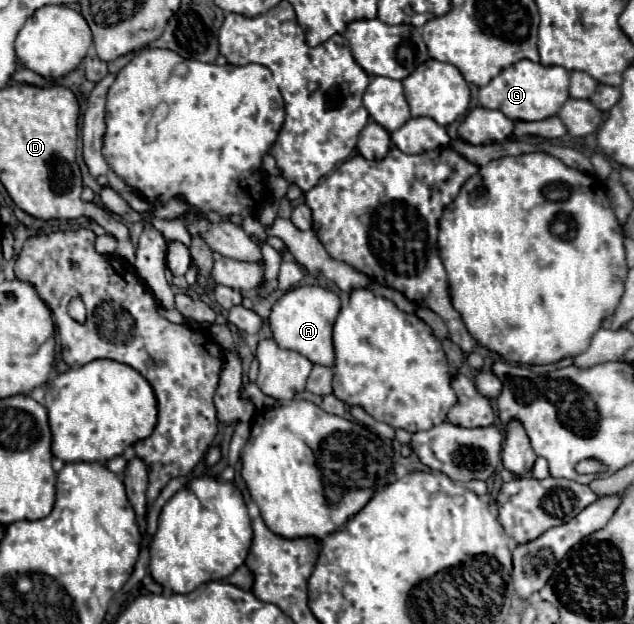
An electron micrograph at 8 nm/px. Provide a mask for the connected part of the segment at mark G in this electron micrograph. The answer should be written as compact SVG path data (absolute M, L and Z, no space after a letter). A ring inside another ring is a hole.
M522 59L516 65L502 69L488 85L484 85L478 93L478 101L482 107L498 109L514 121L542 121L562 109L562 103L570 97L568 83L570 75L564 67L544 67Z

